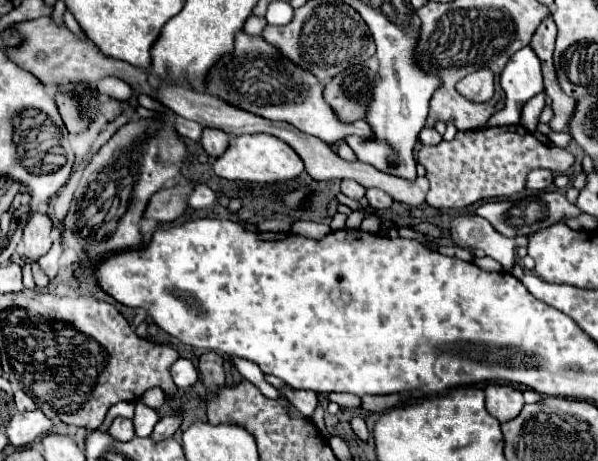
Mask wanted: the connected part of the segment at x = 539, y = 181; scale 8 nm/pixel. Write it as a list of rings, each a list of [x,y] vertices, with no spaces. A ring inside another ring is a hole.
[[[532,170],[526,180],[526,188],[530,190],[546,190],[554,184],[554,174],[550,170]]]

